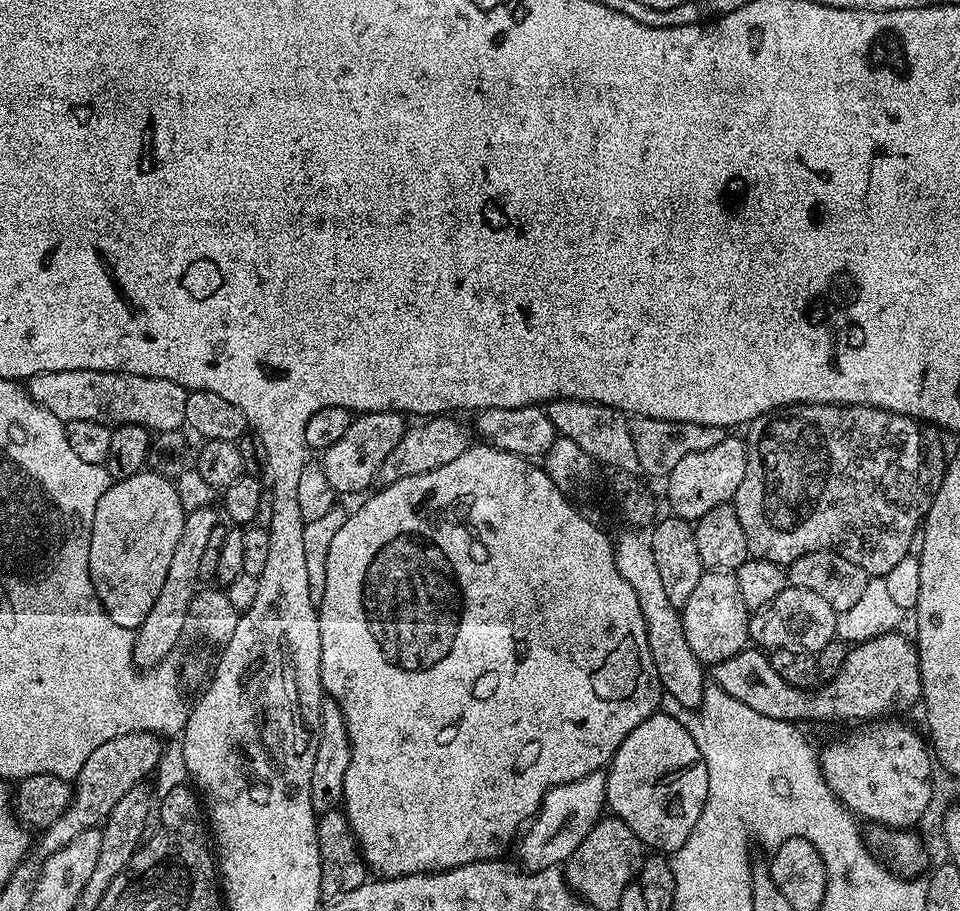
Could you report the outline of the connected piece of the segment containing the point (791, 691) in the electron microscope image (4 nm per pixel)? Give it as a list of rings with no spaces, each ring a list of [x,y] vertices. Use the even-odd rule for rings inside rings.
[[[899,631],[885,632],[871,640],[849,647],[842,670],[832,680],[821,683],[821,688],[804,692],[803,687],[791,684],[780,675],[771,659],[763,651],[749,646],[734,658],[726,658],[711,669],[715,687],[726,690],[730,698],[746,702],[750,710],[779,720],[860,720],[871,722],[883,717],[897,704],[908,708],[922,696],[920,686],[920,659],[911,639]],[[764,655],[764,656],[763,656]]]

